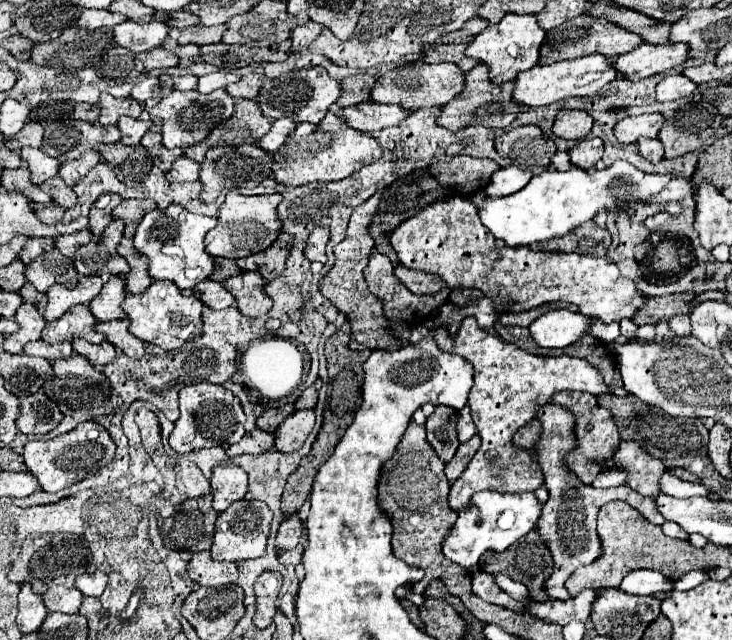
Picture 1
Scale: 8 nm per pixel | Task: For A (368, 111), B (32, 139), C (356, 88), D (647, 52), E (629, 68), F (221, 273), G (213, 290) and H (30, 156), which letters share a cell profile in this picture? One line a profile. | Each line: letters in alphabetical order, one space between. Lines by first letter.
A
B
C
D E
F
G
H

